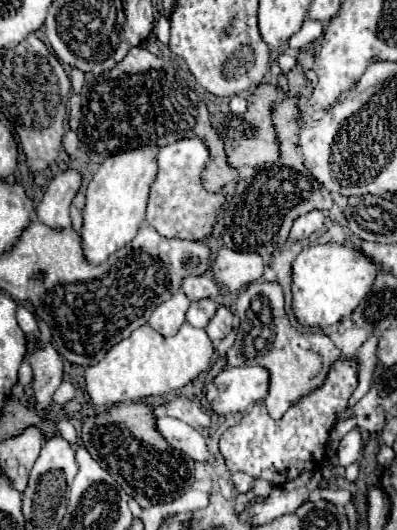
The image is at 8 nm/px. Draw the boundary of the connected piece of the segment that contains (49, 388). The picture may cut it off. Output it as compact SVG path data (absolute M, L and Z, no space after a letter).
M51 344L39 350L27 350L35 374L35 410L43 412L53 404L53 394L63 382L63 364Z

